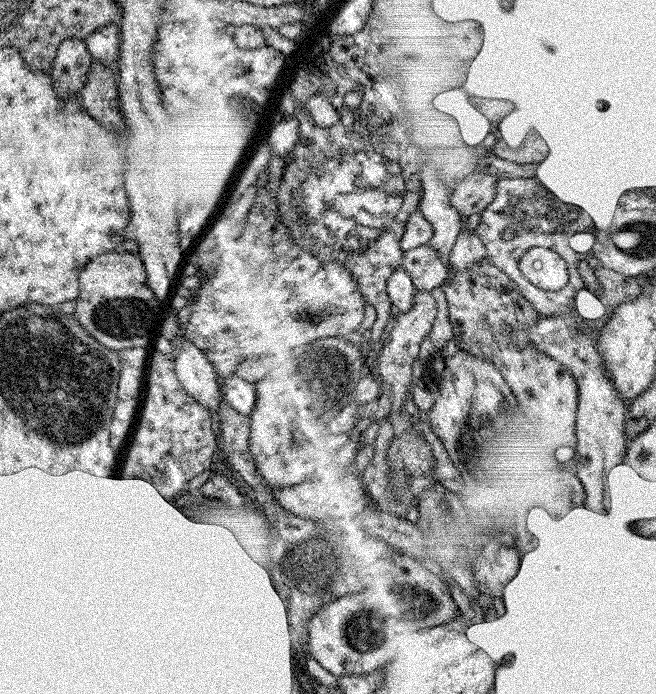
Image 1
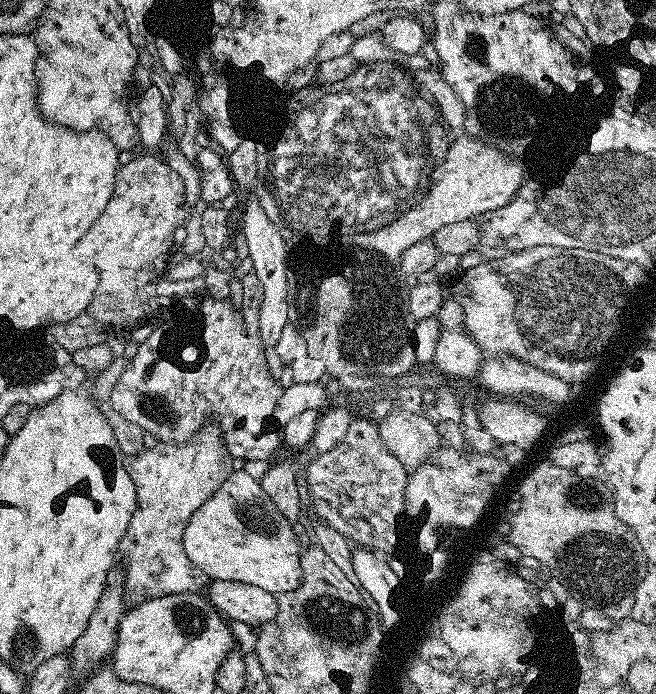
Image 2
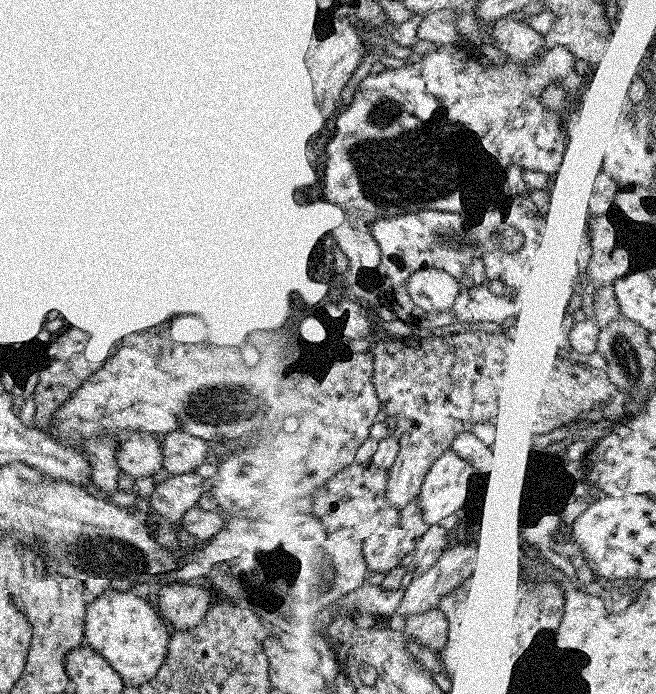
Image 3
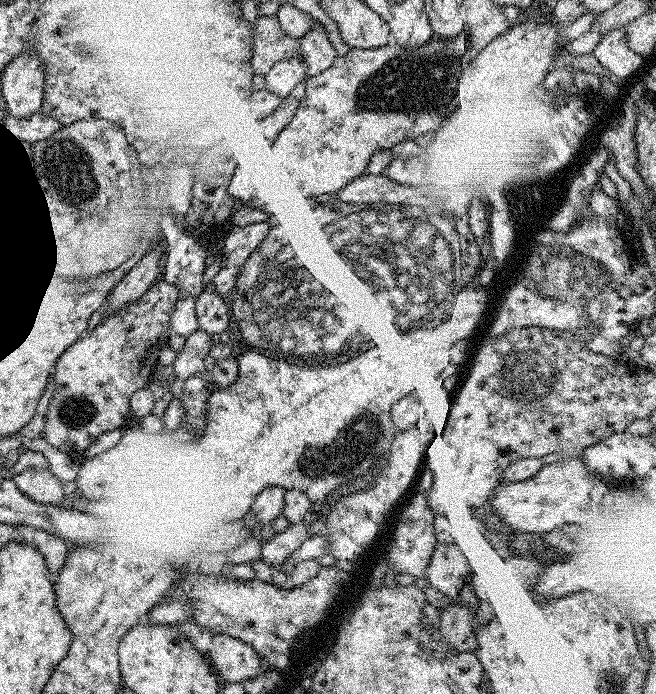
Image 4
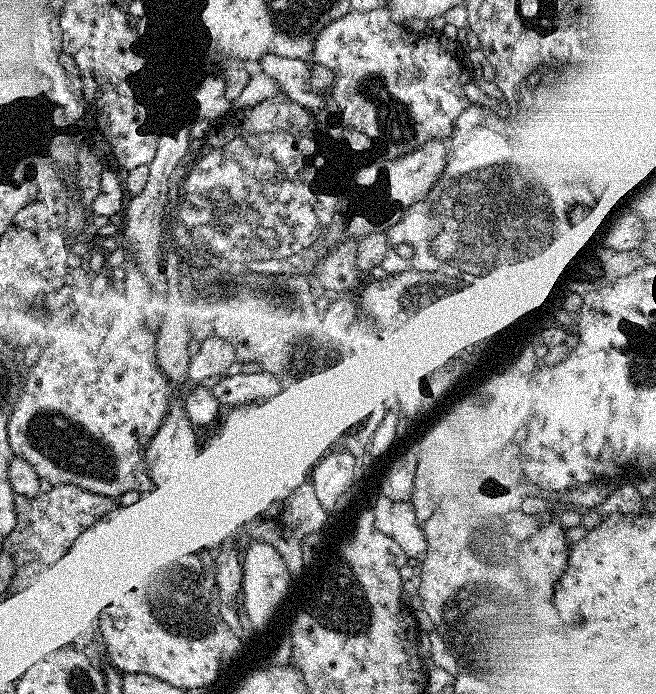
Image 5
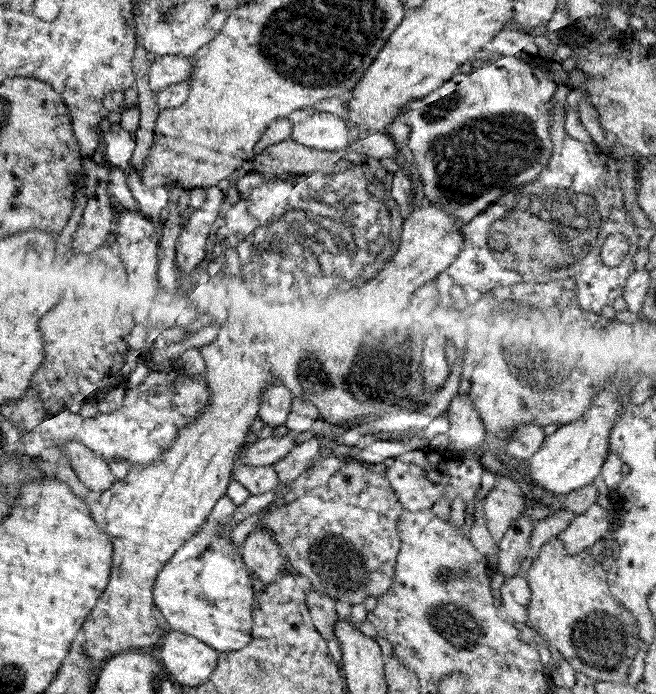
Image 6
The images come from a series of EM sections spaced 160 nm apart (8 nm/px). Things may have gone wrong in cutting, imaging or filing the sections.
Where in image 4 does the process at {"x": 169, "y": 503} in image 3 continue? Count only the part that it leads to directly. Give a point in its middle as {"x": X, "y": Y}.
{"x": 278, "y": 548}

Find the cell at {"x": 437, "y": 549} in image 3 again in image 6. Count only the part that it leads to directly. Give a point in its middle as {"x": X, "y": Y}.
{"x": 504, "y": 503}

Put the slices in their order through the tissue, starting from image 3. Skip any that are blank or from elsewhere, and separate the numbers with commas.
3, 4, 6, 2, 5, 1

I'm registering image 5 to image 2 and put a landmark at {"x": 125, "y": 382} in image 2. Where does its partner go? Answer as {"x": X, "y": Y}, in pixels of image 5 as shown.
{"x": 10, "y": 412}

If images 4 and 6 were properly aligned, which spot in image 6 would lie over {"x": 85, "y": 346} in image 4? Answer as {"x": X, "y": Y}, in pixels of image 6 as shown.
{"x": 47, "y": 321}

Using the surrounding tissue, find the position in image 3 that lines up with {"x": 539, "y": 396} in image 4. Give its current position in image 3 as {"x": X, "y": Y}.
{"x": 475, "y": 370}

